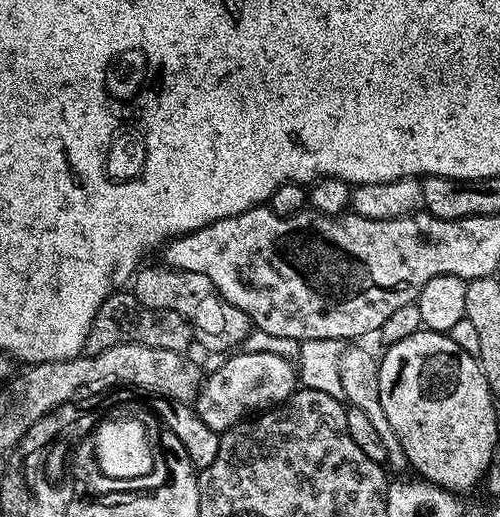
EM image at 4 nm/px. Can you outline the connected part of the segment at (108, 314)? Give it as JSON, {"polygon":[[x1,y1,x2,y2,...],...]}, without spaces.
{"polygon":[[116,292,105,299,101,308,97,308,89,336,85,336,83,354,100,354,126,342,141,342,144,346,156,346,182,354,190,351,190,346,193,346,193,335,189,320,185,320,181,312,145,308,145,304,138,302,134,294]]}

